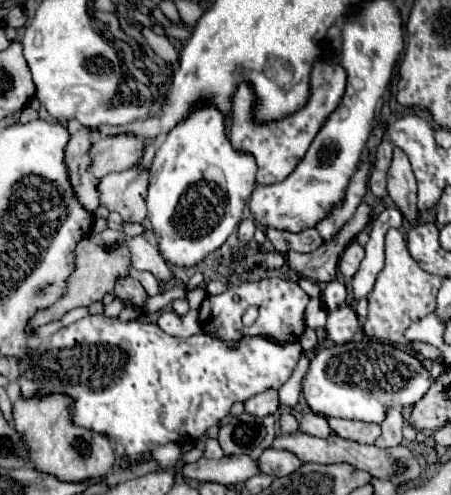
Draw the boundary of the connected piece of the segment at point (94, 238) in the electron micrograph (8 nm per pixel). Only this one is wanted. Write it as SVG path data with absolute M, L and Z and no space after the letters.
M104 231L104 233L90 233L88 237L84 237L84 241L80 241L80 245L76 247L76 271L72 273L70 281L68 281L68 295L62 297L56 305L52 305L50 309L40 311L32 325L46 325L54 319L60 319L64 313L68 313L74 307L88 307L96 301L100 301L106 293L114 291L114 285L118 279L122 277L130 277L130 251L128 251L128 243L130 237L124 231Z

